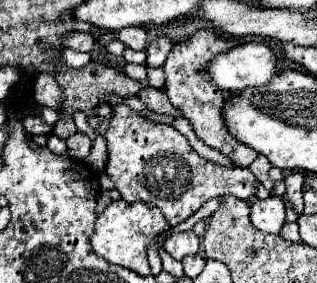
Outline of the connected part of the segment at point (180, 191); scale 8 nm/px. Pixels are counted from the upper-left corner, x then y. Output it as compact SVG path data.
M123 103L113 107L105 139L105 171L121 193L121 199L127 203L143 201L149 207L159 207L171 227L195 215L213 197L231 193L239 199L251 199L255 195L253 187L259 183L249 169L227 169L199 157L175 127L151 121Z

